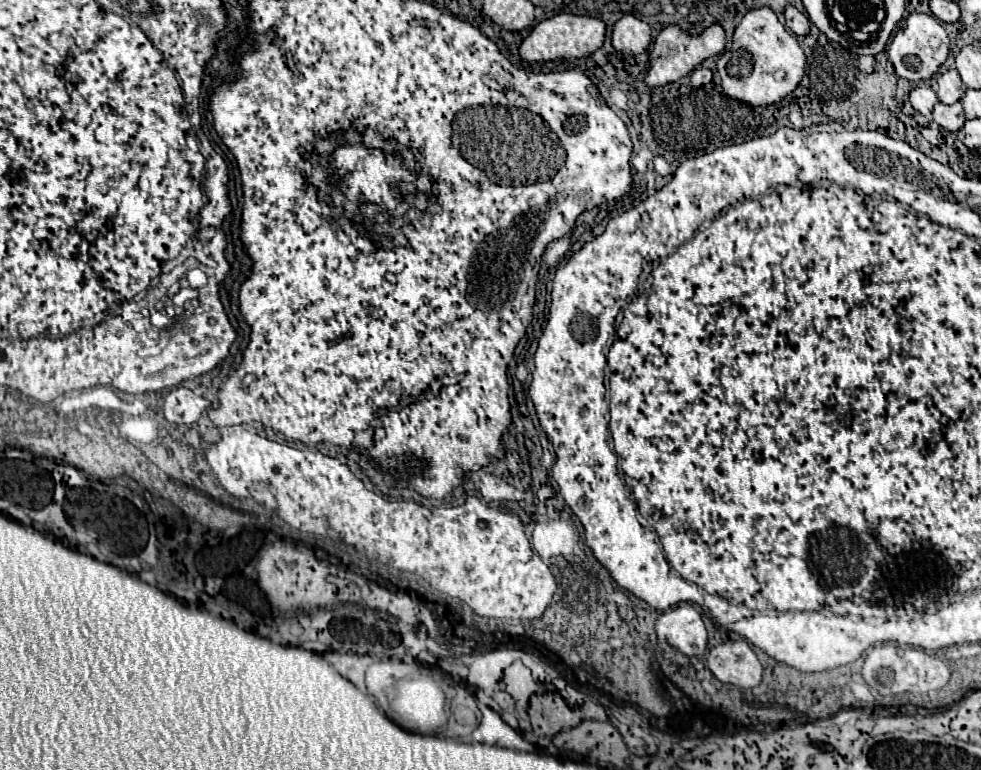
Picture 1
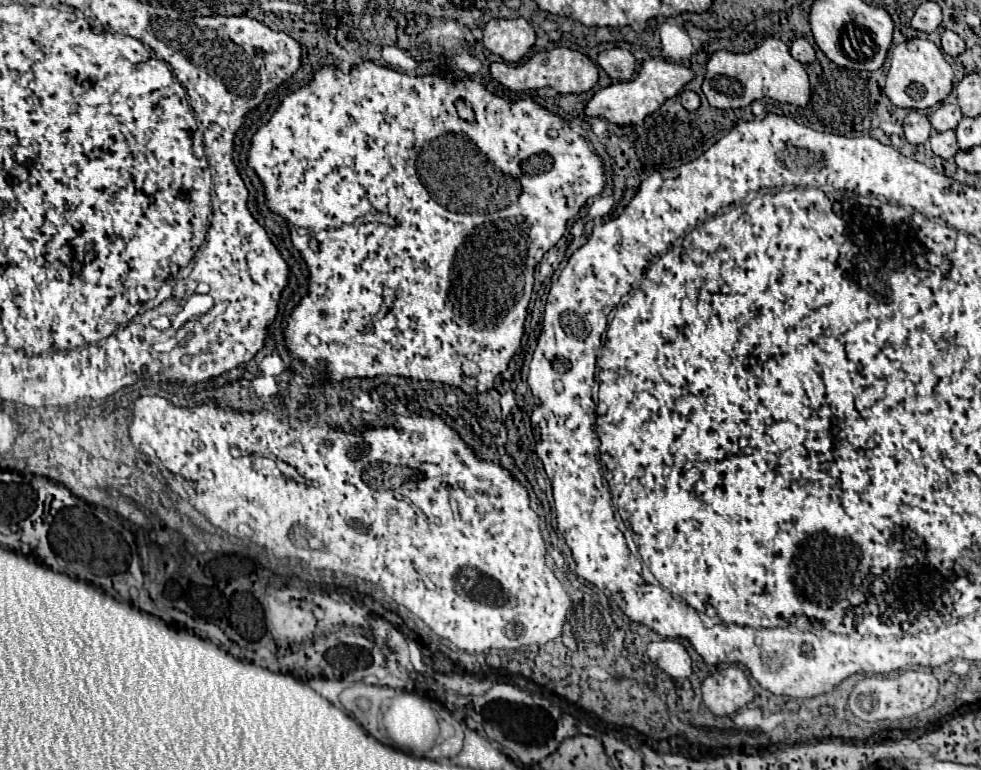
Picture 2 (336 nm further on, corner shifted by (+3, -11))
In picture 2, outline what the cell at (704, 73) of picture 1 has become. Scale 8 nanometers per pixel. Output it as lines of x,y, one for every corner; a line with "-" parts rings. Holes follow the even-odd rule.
685,90
685,92
681,92
681,104
683,104
683,108
687,108
689,112
695,112
697,108
699,108
699,94
695,94
695,92
691,92
691,90

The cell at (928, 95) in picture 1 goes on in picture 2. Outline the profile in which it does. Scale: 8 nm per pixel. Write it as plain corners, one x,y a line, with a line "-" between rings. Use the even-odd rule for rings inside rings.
911,110
903,122
903,130
905,130
905,138
911,144
923,144
927,142
929,134
931,134
931,122
925,114

